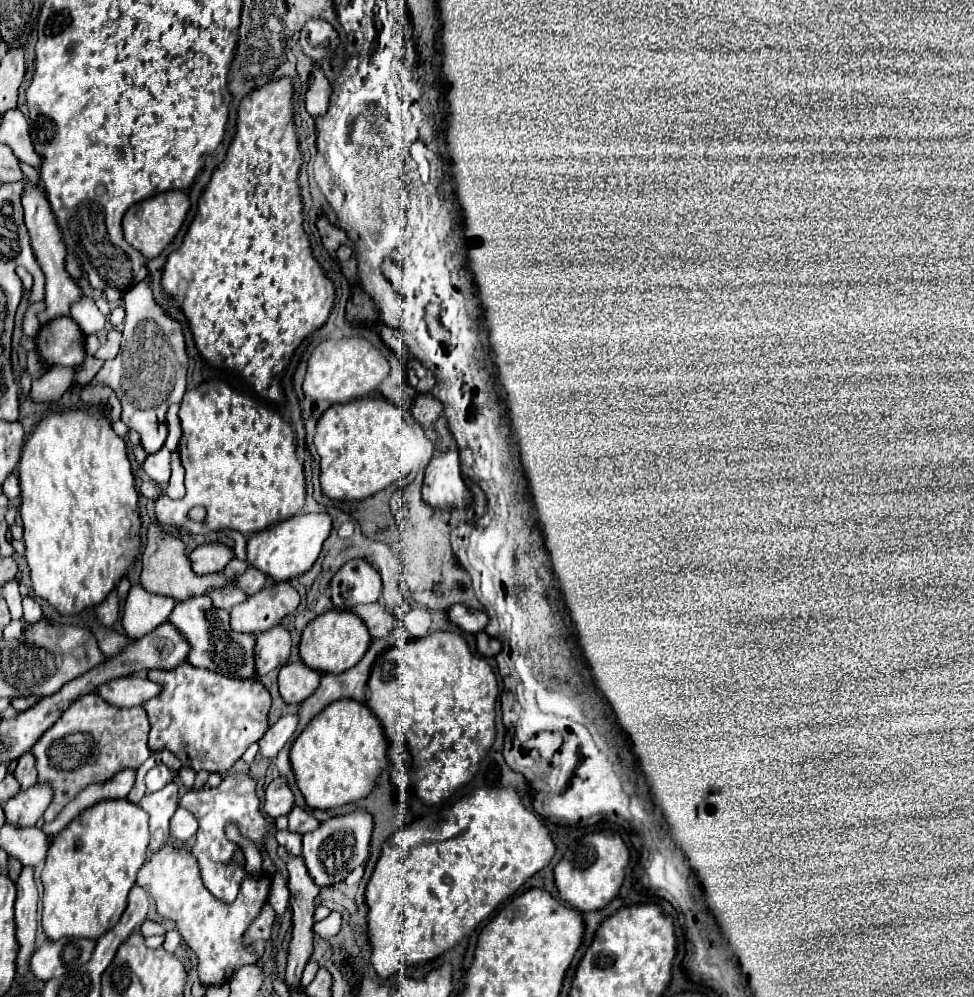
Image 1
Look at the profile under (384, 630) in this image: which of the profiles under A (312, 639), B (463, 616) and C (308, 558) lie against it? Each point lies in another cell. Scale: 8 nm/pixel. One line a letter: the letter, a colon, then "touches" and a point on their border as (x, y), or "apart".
A: touches (363, 622)
B: apart
C: apart

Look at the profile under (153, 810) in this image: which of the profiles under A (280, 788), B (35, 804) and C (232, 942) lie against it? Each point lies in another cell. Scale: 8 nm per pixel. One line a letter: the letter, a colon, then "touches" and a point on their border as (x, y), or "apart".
A: apart
B: apart
C: touches (161, 847)

